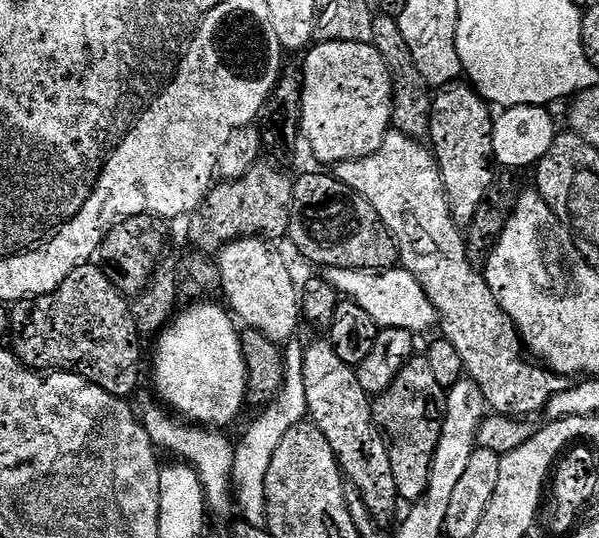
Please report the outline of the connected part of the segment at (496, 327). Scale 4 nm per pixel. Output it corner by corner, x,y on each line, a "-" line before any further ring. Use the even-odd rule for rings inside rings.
390,130
383,145
379,145
375,153
362,159
336,164
335,174
339,181
343,181
343,185
355,189
355,193
365,198
371,209
379,213
383,225
387,225
387,229
393,234
400,266
411,272
419,285
423,285
423,293
437,310
440,334
451,341
459,357
463,357
466,376
473,379
475,385
479,385
486,404
498,416
531,417
529,415
536,411
544,412
549,399
562,390
562,376
554,375
552,371
527,357
516,325
511,317
507,317
507,313
503,313
499,301
495,301
495,293
491,293
484,274
471,265
465,248
465,236
462,228
451,217
443,177
432,150
422,140

